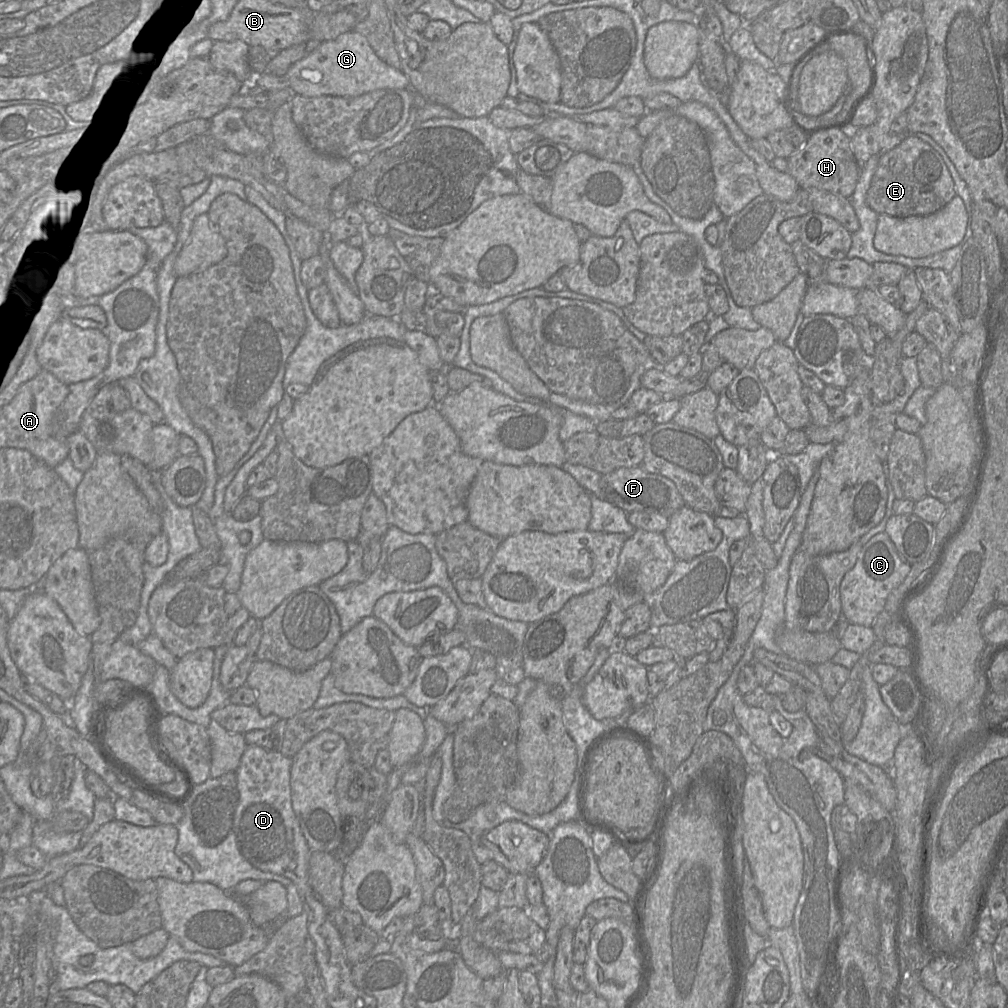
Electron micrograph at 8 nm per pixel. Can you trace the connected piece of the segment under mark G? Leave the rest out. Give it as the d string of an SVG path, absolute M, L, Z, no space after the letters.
M356 29L340 34L334 40L321 42L314 51L295 62L288 69L286 77L295 94L306 97L359 96L384 88L410 88L406 74L380 59L367 38Z

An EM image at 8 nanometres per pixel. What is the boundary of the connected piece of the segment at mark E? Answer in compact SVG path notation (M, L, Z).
M913 134L884 154L866 194L868 206L889 216L925 216L938 211L956 196L954 182L941 155Z

